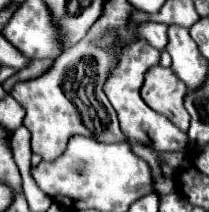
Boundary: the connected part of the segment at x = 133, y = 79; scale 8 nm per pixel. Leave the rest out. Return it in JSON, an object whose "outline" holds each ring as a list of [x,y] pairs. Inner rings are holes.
{"outline":[[[136,41],[132,45],[128,45],[126,49],[120,51],[120,61],[114,67],[112,75],[108,77],[108,83],[104,87],[110,103],[114,105],[118,119],[120,119],[120,127],[122,131],[136,141],[142,141],[148,147],[160,149],[160,151],[190,151],[192,143],[186,137],[186,133],[178,131],[164,115],[156,113],[154,109],[150,109],[144,99],[140,97],[140,89],[144,85],[144,75],[150,67],[160,63],[160,51],[156,51],[154,47],[150,47],[144,41]]]}

